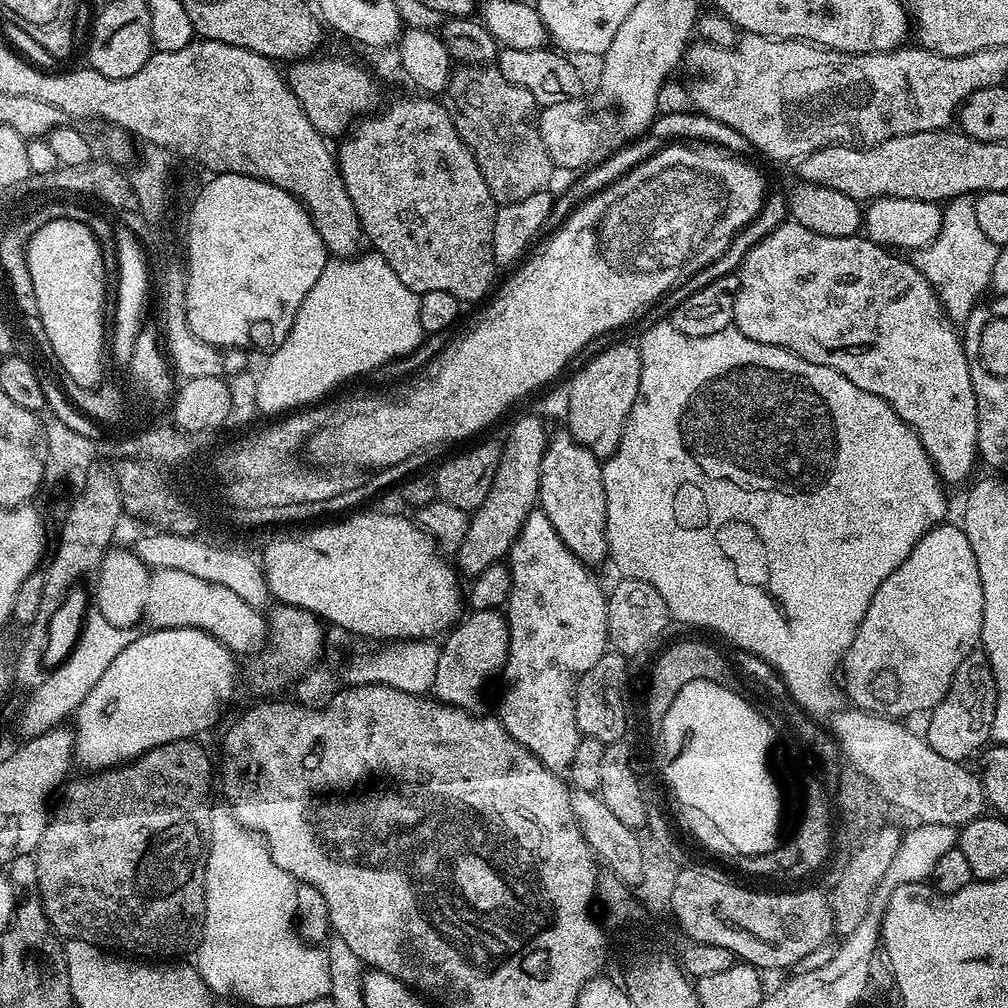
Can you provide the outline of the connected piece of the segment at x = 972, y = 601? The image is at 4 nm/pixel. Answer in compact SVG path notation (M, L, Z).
M941 522L931 528L918 541L914 550L878 586L866 614L856 631L854 642L842 661L842 676L848 687L848 696L853 705L871 710L878 716L909 718L927 713L943 700L954 673L960 671L968 651L977 647L984 625L984 595L982 578L978 574L978 562L963 527L956 528L949 522Z

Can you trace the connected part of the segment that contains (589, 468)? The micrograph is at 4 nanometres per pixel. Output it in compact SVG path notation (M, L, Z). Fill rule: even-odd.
M561 430L557 436L555 433L544 452L538 508L550 518L558 538L584 565L594 566L609 559L604 470L601 461L567 430Z

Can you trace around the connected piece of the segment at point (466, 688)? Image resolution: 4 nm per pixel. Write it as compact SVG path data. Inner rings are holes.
M481 608L471 614L473 616L466 617L464 621L461 619L443 637L445 640L439 645L440 657L434 687L435 699L465 710L479 709L476 707L480 704L480 695L483 694L484 687L504 671L510 646L508 618L503 611Z

